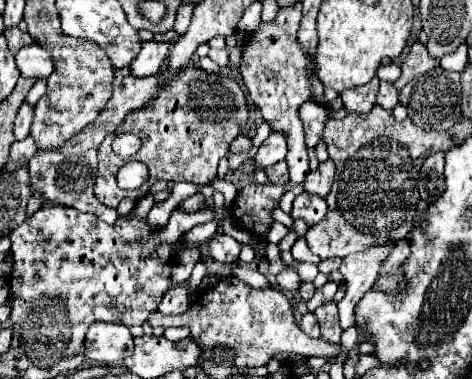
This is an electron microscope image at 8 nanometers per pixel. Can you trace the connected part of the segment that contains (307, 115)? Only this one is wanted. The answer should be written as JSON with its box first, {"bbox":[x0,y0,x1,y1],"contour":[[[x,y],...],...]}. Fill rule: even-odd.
{"bbox":[300,101,334,147],"contour":[[[304,101],[300,105],[300,119],[304,123],[306,131],[306,145],[316,147],[320,141],[320,133],[324,131],[324,125],[328,119],[334,117],[334,111],[328,105],[316,105],[316,101]]]}

